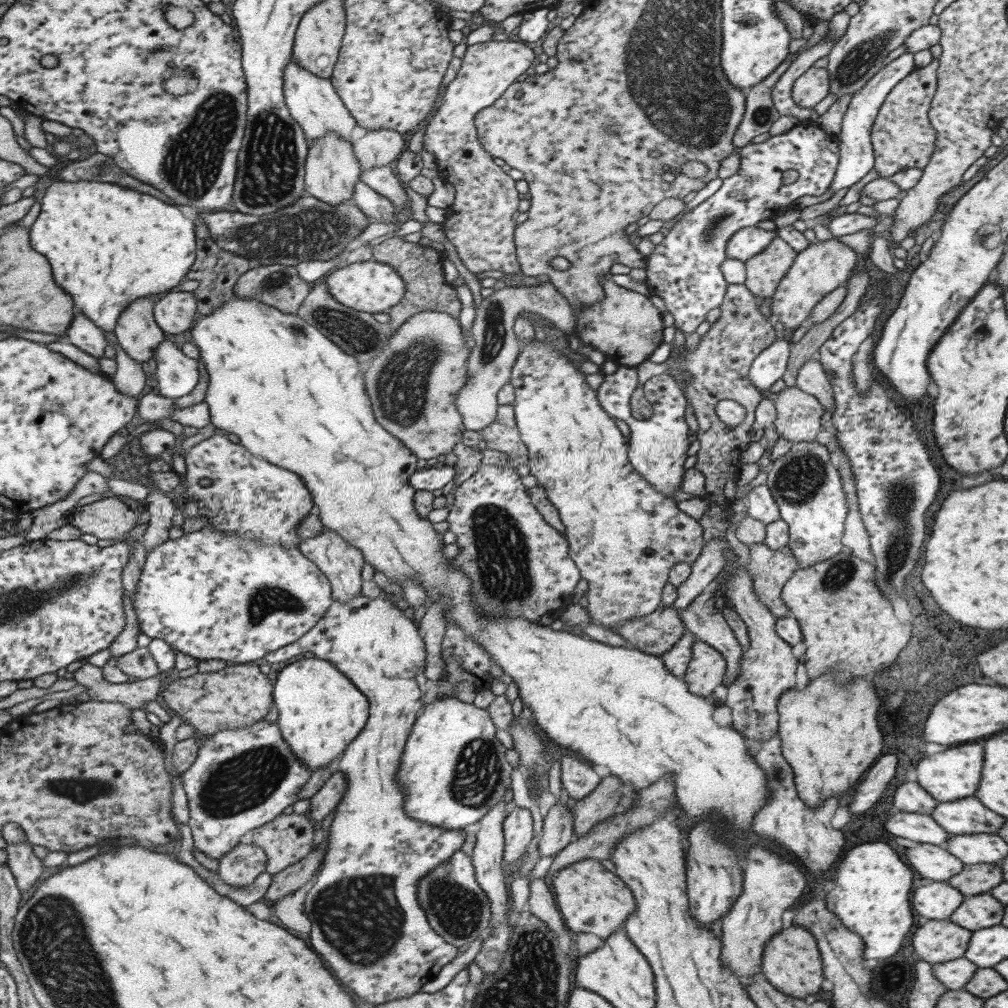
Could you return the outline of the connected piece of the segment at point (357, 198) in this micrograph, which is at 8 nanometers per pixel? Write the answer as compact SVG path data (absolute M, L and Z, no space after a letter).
M358 181L353 187L351 201L363 212L368 219L389 220L395 222L395 207L393 203L371 190L365 183Z

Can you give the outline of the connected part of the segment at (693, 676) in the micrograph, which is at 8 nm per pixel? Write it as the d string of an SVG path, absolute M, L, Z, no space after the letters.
M696 638L691 643L691 658L681 677L687 685L688 692L695 696L709 698L713 688L723 681L724 673L723 655Z

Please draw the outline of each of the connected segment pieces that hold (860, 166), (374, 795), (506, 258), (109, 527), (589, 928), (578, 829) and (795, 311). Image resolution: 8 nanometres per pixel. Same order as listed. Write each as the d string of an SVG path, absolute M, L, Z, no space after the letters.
M903 51L897 58L873 74L873 77L859 91L851 95L851 100L848 102L847 110L841 120L840 132L837 134L838 163L835 175L827 187L827 192L837 192L841 188L850 187L871 170L874 158L870 143L870 128L875 115L891 88L906 78L914 69L913 54Z
M381 593L371 599L359 594L349 601L332 601L313 628L295 642L267 653L262 661L270 664L312 652L315 658L326 660L338 668L368 702L365 725L334 764L335 770L345 775L347 788L335 806L325 838L325 854L315 882L307 890L303 913L311 925L309 944L321 956L323 964L331 968L341 982L349 982L343 986L351 988L358 998L373 1005L417 993L423 982L435 977L445 964L457 956L457 947L443 941L428 926L425 914L415 900L415 882L460 848L465 831L443 830L411 820L403 812L405 796L395 782L403 745L416 715L425 705L425 645L417 630L411 615L395 607L391 597Z
M491 39L467 46L460 59L459 72L443 90L443 99L422 132L422 146L435 156L437 175L455 190L440 228L455 248L461 264L474 275L489 270L509 275L521 271L513 242L516 224L511 222L520 201L515 183L483 149L473 120L477 112L493 104L518 76L525 73L533 58L531 48L521 40Z
M110 495L107 498L101 498L96 502L75 508L73 513L69 513L69 518L71 518L67 521L69 526L75 526L81 534L91 534L91 536L95 536L99 540L124 540L127 531L137 524L137 515L119 498Z
M585 858L571 863L553 875L551 886L556 908L565 920L565 926L574 933L585 932L604 940L621 928L621 923L634 913L636 907L625 883L599 862L596 858Z
M608 775L600 779L588 795L572 803L573 839L584 835L595 823L611 817L615 804L622 796L619 788L622 780L615 775Z
M835 237L813 242L813 244L809 243L805 250L796 253L791 266L785 272L785 276L779 280L771 296L770 313L773 320L782 322L783 328L795 330L811 315L811 309L823 296L846 282L858 260L859 254Z

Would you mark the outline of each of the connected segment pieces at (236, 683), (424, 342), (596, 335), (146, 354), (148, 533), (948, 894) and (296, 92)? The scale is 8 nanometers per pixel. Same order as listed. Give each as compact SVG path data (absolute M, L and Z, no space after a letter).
M259 663L225 666L216 672L197 672L187 678L177 678L163 690L163 701L180 715L196 732L205 737L221 729L236 729L265 718L271 707L271 682L259 671Z
M423 309L417 312L417 314L409 316L403 324L399 324L394 332L394 336L388 336L388 338L385 339L383 349L379 351L381 354L379 354L377 358L373 357L371 364L369 364L369 368L367 368L365 374L363 374L363 376L365 376L365 392L367 392L367 398L371 400L371 408L373 408L372 412L373 416L375 416L375 420L377 420L391 436L395 436L400 444L403 444L405 448L411 451L416 459L427 461L432 458L434 460L441 454L449 453L454 448L455 444L460 443L460 436L465 430L461 425L461 416L459 415L459 412L455 410L453 401L455 401L455 397L457 397L457 391L459 391L459 388L463 386L465 379L467 379L467 374L465 374L465 371L467 371L467 368L465 368L465 361L467 361L469 351L471 351L471 348L465 344L457 318L449 316L449 314L445 312Z
M601 280L601 289L603 289L603 300L583 306L581 310L573 310L575 317L573 334L585 345L599 349L605 358L615 365L637 367L662 342L664 326L661 323L661 313L648 297L633 289L617 286L612 280Z
M160 297L135 299L121 311L114 326L119 347L139 364L151 359L155 347L159 347L164 338L152 315L154 301Z
M145 480L144 486L149 488L145 502L149 503L147 528L143 532L142 543L145 551L148 552L151 547L167 540L168 527L171 526L171 516L173 516L173 502L168 494L163 493L157 486L152 484L153 480Z
M931 882L913 890L911 906L931 920L945 920L961 904L961 894L945 882Z
M289 57L282 71L283 98L291 118L301 127L307 143L325 135L327 131L335 131L341 139L350 140L351 129L356 125L355 119L345 108L339 95L328 79L321 79L303 70Z

